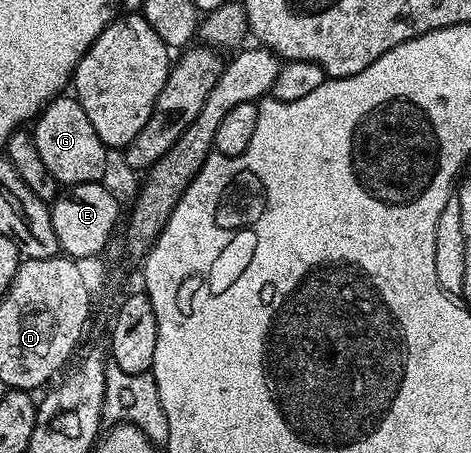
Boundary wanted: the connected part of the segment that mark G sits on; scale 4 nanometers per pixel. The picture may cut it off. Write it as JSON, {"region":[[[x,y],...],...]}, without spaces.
{"region":[[[60,95],[48,103],[33,122],[33,136],[45,168],[60,186],[70,187],[104,180],[103,176],[107,173],[108,146],[103,144],[97,131],[93,131],[93,123],[89,123],[85,107],[81,107],[74,95]]]}

